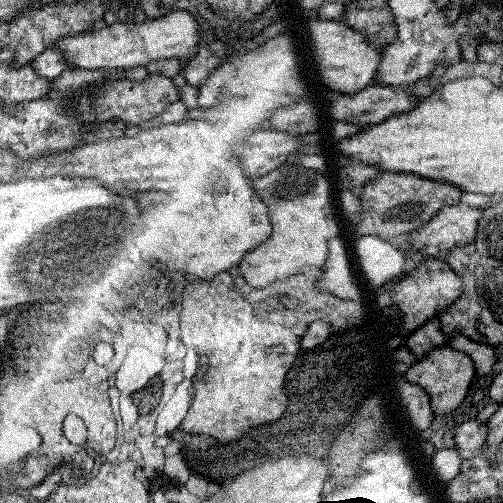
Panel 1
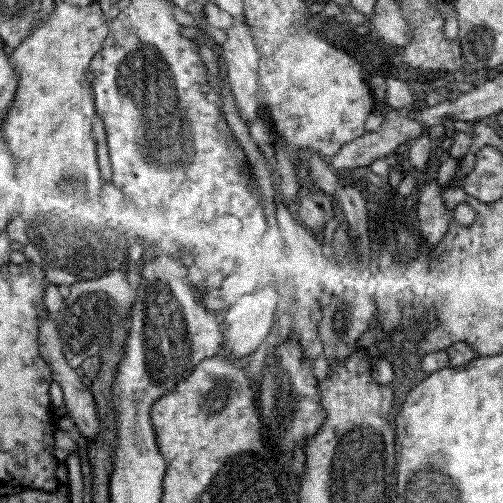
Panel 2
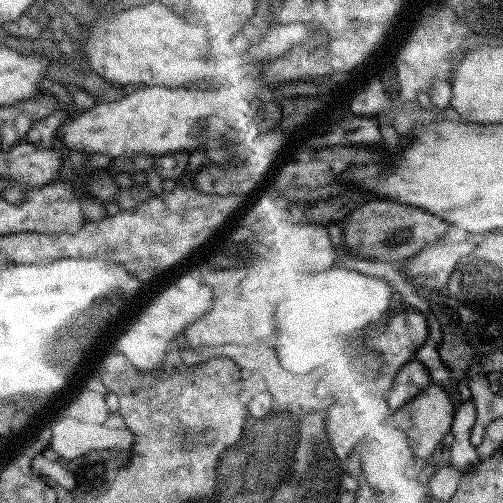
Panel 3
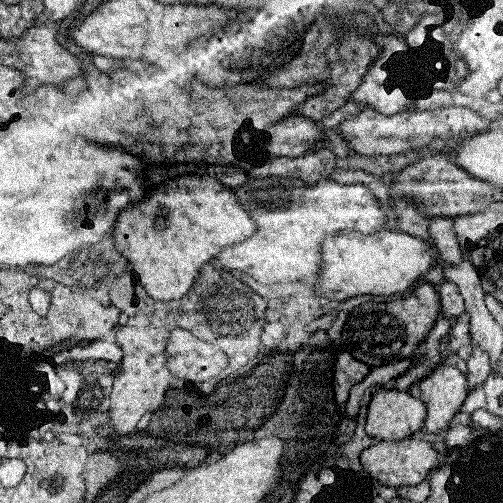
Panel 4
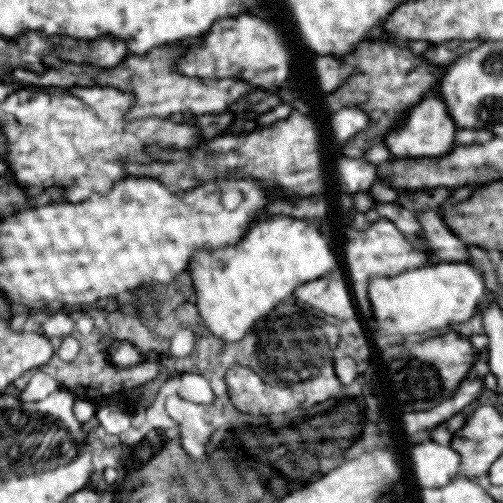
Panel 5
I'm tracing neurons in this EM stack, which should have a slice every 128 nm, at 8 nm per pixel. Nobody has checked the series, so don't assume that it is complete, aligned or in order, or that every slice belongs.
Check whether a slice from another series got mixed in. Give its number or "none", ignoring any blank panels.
2

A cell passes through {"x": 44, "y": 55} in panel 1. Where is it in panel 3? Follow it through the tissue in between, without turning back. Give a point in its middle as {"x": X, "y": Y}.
{"x": 42, "y": 136}

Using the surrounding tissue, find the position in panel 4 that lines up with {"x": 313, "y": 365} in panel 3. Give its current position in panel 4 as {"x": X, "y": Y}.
{"x": 322, "y": 305}

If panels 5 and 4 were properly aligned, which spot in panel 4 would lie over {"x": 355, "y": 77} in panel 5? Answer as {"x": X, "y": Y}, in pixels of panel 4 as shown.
{"x": 340, "y": 30}

